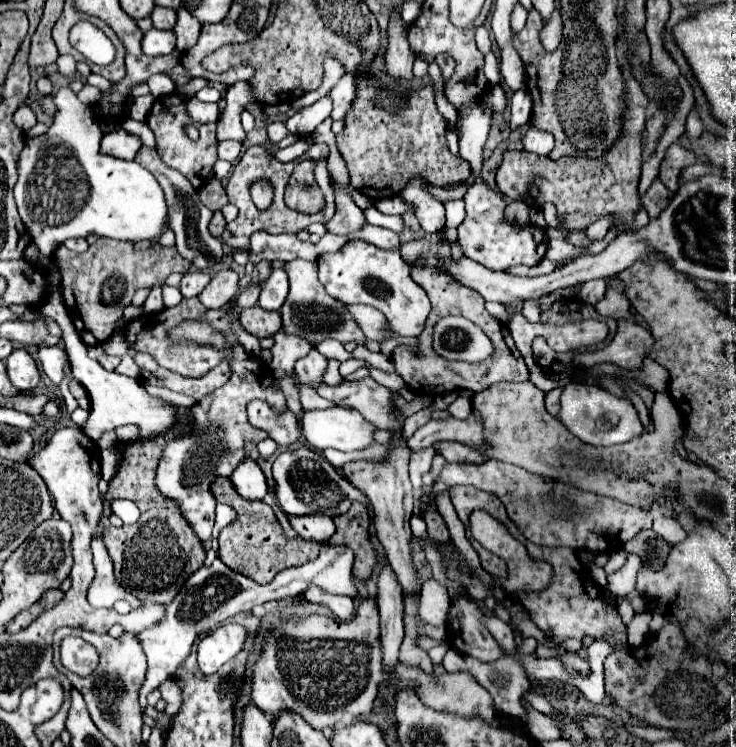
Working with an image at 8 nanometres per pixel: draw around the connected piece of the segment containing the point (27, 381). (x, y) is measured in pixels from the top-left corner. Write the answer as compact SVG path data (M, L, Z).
M23 348L13 350L7 358L7 376L19 392L29 392L39 384L39 368L31 354Z

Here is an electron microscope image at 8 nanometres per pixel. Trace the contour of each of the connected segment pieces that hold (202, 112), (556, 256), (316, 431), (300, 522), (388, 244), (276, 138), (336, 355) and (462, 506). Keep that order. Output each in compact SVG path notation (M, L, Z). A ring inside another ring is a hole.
M189 98L187 112L195 122L205 124L205 122L213 122L219 118L219 104L205 104L205 102L199 102L197 98Z
M551 240L549 248L547 248L547 258L553 262L561 262L561 260L569 262L581 254L585 254L585 248L571 246L569 242L563 242L563 240Z
M335 406L329 410L311 410L311 412L303 412L301 420L301 430L305 440L309 442L309 446L317 448L317 450L325 450L325 448L337 448L337 450L365 450L375 442L375 432L377 426L369 424L361 414L357 414L351 408L343 408L343 406Z
M291 516L289 520L305 540L327 542L336 531L333 519L329 516ZM317 526L327 526L327 530L317 532Z
M365 224L363 230L349 234L349 238L359 238L359 240L367 240L379 248L399 248L399 236L387 228L379 228L379 226L371 226Z
M271 122L267 126L267 134L269 134L269 140L277 144L277 142L281 142L289 134L289 130L287 130L287 126L283 122Z
M326 337L321 342L317 342L314 347L317 347L319 352L326 358L338 360L340 363L351 357L351 354L345 350L341 342L330 337Z
M457 486L449 492L451 496L451 502L455 506L455 512L459 516L459 520L469 526L469 514L479 508L479 506L503 506L497 496L489 494L489 492L483 492L483 490L477 490L473 486Z

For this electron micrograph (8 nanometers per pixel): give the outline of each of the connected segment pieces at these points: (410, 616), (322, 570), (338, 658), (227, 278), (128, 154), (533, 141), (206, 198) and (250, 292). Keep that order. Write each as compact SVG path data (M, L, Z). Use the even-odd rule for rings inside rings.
M401 446L391 452L391 458L383 464L373 464L373 462L349 462L343 466L345 478L355 484L369 500L373 508L373 524L377 530L377 538L381 540L385 554L389 558L391 568L395 570L399 584L405 592L405 640L399 652L399 660L403 664L411 666L421 666L427 674L433 674L433 664L429 660L429 654L417 646L417 640L421 638L417 624L421 620L419 616L419 590L421 590L421 574L417 572L411 556L411 528L409 528L409 518L413 512L413 490L411 490L411 480L409 480L409 448Z
M325 544L321 548L321 554L317 560L313 562L307 562L303 566L295 566L295 568L285 568L281 570L269 584L257 584L255 580L247 578L247 576L239 576L239 572L227 568L227 576L231 576L229 580L239 584L239 590L243 588L243 612L249 612L253 606L257 604L265 604L269 600L279 600L279 598L285 598L285 596L297 596L297 594L303 594L309 586L319 586L331 594L345 594L345 596L353 596L357 590L355 590L355 584L351 580L351 568L353 568L353 560L355 560L355 554L351 548L347 546L331 546L331 544Z
M363 598L357 606L357 614L349 622L335 622L335 618L327 616L287 620L273 634L265 636L265 650L259 662L253 666L253 704L267 716L275 716L283 710L293 710L317 730L339 726L341 714L369 714L377 698L377 688L387 678L387 674L383 672L383 652L379 638L381 630L375 598Z
M233 270L217 272L205 292L199 294L199 300L205 308L223 308L239 292L239 276Z
M115 128L107 132L101 140L101 152L107 156L115 156L121 160L133 160L137 150L141 148L141 138L135 134L129 134L123 128Z
M529 128L523 136L523 146L527 152L533 152L537 156L549 156L553 150L553 136L539 128Z
M211 178L209 182L205 182L205 186L201 186L199 194L201 194L201 202L203 202L205 206L209 206L213 212L217 212L217 210L221 210L225 204L229 204L227 192L225 192L223 184L221 184L217 178Z
M251 286L251 288L243 290L243 292L237 296L237 300L235 300L237 308L251 308L251 306L255 306L257 300L259 300L259 292L261 292L259 286Z

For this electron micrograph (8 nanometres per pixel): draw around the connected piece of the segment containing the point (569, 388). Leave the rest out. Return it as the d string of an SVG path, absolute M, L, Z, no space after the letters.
M569 382L561 394L561 420L581 442L593 446L613 446L629 442L643 432L637 410L629 400L621 400L598 385Z

